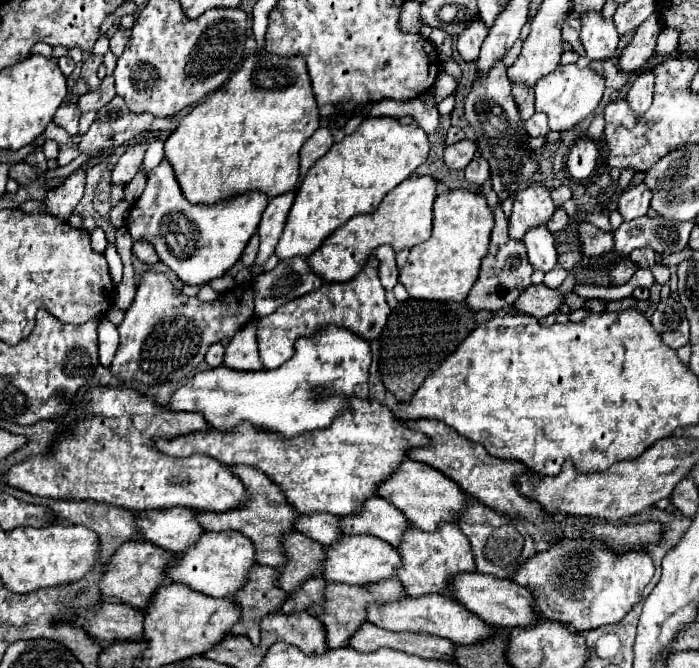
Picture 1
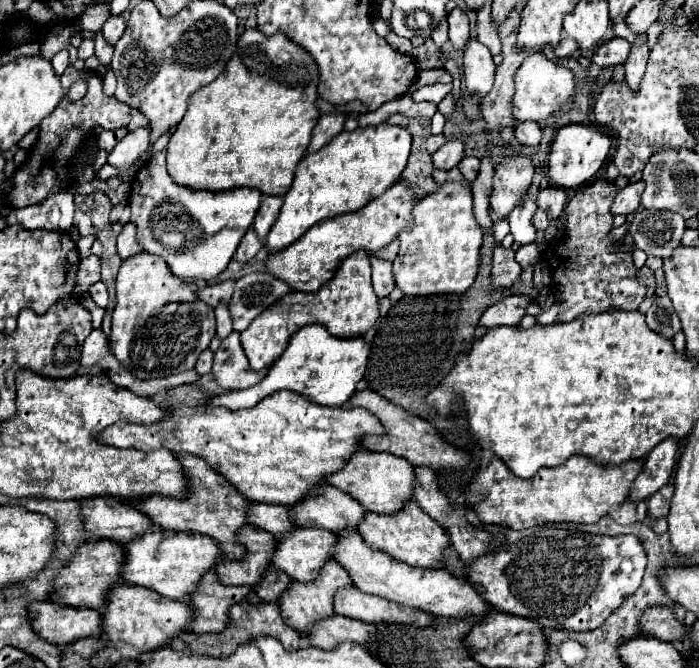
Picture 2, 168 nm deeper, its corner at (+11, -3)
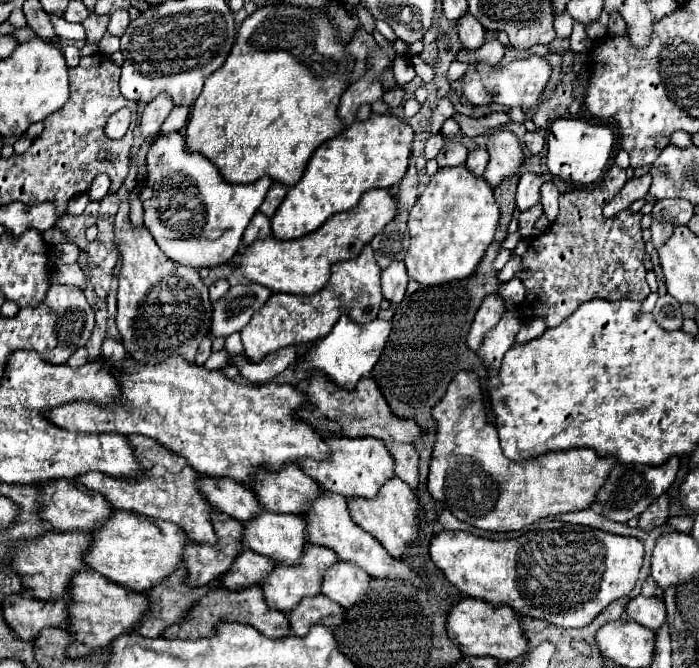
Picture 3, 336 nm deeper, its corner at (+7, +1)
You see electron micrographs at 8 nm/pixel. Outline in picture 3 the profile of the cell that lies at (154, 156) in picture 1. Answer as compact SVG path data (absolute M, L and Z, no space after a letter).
M173 107L173 111L169 113L169 117L165 119L165 123L161 125L159 133L173 133L173 131L181 131L187 123L187 115L189 109L187 107Z

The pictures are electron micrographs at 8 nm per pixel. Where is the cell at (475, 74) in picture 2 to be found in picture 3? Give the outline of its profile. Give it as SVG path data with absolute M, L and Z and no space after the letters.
M473 15L461 17L457 23L457 31L459 31L459 39L465 49L475 51L485 43L485 29L481 27L481 23Z

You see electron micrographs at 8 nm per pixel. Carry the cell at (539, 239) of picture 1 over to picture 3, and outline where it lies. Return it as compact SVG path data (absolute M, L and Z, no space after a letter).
M529 171L521 175L519 185L517 185L517 209L519 211L525 211L541 201L541 185L543 185L543 179L539 175L529 173Z

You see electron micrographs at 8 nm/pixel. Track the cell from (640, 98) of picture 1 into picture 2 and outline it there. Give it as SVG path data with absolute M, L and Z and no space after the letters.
M647 43L645 45L631 45L631 51L629 51L629 57L625 61L625 81L629 83L631 89L639 89L639 83L641 83L641 77L645 73L645 65L647 65L647 59L649 59L649 47Z

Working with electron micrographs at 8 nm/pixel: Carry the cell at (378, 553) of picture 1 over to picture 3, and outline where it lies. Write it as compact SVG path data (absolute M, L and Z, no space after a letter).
M263 511L257 519L245 523L245 545L277 563L297 563L307 545L307 519L303 515L275 515Z

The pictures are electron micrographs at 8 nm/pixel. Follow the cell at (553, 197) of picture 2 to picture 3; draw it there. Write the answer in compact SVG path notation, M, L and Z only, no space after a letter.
M547 181L543 187L541 187L541 205L543 205L543 211L549 219L549 223L553 223L553 219L557 219L557 211L559 211L559 189L553 181Z

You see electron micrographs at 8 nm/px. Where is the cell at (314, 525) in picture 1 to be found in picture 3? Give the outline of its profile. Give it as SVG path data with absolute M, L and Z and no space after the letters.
M207 475L201 477L201 491L205 491L207 501L229 517L245 523L263 513L257 495L249 487L233 483L231 479L209 479Z

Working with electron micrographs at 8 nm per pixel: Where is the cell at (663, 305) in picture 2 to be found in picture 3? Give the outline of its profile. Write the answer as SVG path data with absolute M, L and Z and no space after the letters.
M671 295L659 297L659 301L657 301L655 309L653 309L653 317L663 329L669 329L669 331L681 329L681 323L683 323L681 305Z

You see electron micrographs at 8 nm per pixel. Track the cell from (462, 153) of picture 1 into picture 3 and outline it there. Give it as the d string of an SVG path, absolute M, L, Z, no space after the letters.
M457 141L445 143L445 147L437 155L439 167L457 167L457 165L463 165L465 159L467 159L467 147Z

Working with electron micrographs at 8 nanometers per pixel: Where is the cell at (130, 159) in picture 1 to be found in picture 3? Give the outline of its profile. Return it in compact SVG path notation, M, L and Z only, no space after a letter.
M169 95L155 97L141 113L139 135L141 137L155 137L159 133L159 127L163 125L167 115L171 113L171 109L173 109L173 101L169 99Z

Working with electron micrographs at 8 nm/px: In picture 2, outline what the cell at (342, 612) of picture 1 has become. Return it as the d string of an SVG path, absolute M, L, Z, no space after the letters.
M329 559L323 563L317 579L309 581L309 583L301 583L301 581L293 581L285 591L283 595L279 597L277 605L281 609L281 617L285 619L285 623L293 629L297 629L299 633L305 633L309 629L309 625L317 619L325 619L329 615L333 615L333 595L337 589L345 587L345 585L351 585L353 581L349 579L347 571L335 561L335 559Z

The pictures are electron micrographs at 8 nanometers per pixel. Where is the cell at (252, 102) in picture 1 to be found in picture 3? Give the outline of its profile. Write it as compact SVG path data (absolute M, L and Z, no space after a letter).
M279 3L265 5L249 15L239 29L229 59L223 63L221 71L215 71L205 81L199 99L191 109L185 129L185 149L207 157L219 167L219 173L229 183L253 183L261 177L271 177L285 187L297 185L313 151L343 129L335 111L341 93L347 89L353 59L341 47L343 43L335 39L333 25L349 37L361 23L353 15L351 5L335 5L331 7L331 15L333 23L329 23L325 15Z

